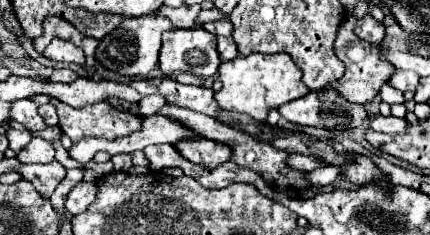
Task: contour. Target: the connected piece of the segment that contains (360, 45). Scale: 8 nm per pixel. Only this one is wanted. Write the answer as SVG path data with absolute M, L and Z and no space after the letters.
M348 16L342 24L340 24L340 30L338 30L338 36L336 36L336 42L334 42L334 52L336 56L346 64L346 72L344 76L336 82L336 88L340 90L340 94L344 94L344 98L350 98L350 102L358 102L358 104L366 104L366 102L372 102L374 96L380 92L380 88L384 84L388 84L390 76L394 74L394 66L386 60L382 60L380 52L380 44L368 44L360 38L356 38L356 18L354 16Z

